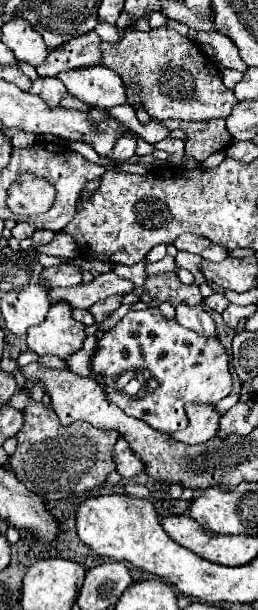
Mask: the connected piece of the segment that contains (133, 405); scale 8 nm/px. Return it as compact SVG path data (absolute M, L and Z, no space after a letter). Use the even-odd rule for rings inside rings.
M159 309L129 311L101 339L93 357L93 371L105 377L107 397L127 415L149 423L161 433L175 433L187 427L185 405L215 405L231 393L231 373L227 351L219 339L199 337L195 331L181 327L175 319L165 319ZM125 371L147 371L157 381L155 389L129 397L115 387L115 379Z

